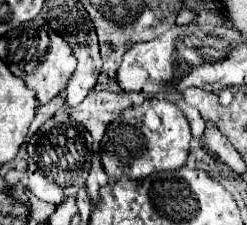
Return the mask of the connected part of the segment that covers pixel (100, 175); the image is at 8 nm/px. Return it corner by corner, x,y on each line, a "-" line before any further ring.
99,152
93,154
93,162
91,162
91,170
89,170
89,178
87,178
87,194
91,196
91,202
95,204
99,200
99,188
103,184
109,182
109,176
105,174
105,170
101,168
101,158

